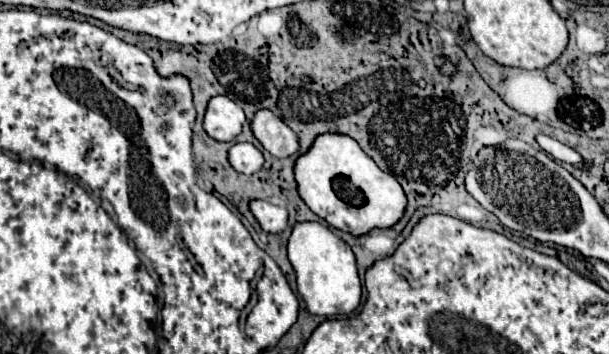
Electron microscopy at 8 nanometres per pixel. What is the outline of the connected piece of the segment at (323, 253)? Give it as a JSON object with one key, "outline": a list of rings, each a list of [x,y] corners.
{"outline":[[[297,222],[291,230],[289,262],[297,274],[297,290],[307,304],[307,310],[317,316],[333,318],[353,312],[361,302],[361,280],[357,274],[355,256],[347,242],[319,222]]]}

